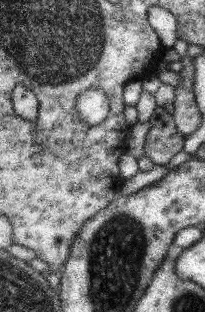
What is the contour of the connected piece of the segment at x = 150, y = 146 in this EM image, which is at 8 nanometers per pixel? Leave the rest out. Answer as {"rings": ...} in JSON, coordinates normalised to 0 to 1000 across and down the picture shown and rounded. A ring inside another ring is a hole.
{"rings":[[[761,340],[722,391],[707,497],[766,529],[820,526],[873,484],[893,484],[902,436],[863,420],[849,362],[790,340]]]}

